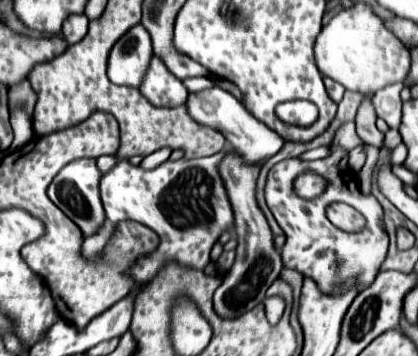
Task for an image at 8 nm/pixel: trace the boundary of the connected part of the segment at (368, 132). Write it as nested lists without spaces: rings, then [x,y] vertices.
[[[365,96],[359,112],[357,112],[357,134],[365,144],[373,144],[377,148],[385,148],[383,134],[375,126],[375,110],[371,106],[371,96]]]

